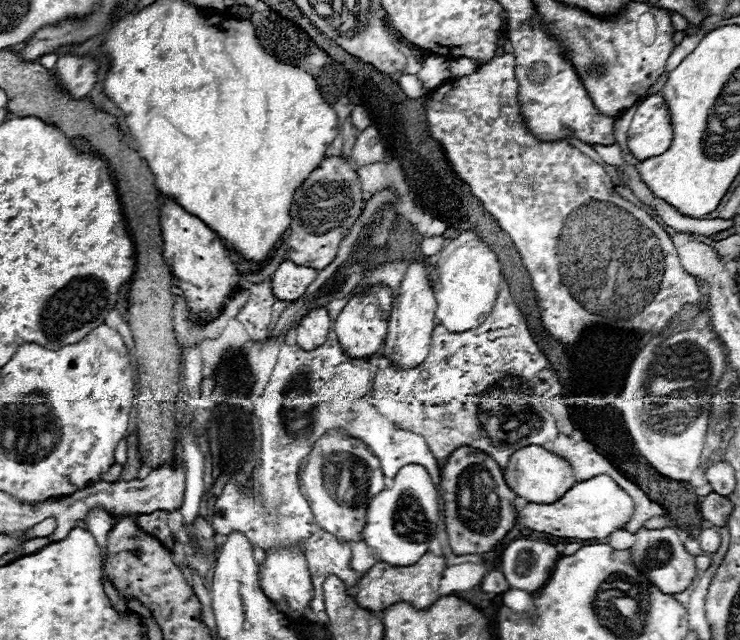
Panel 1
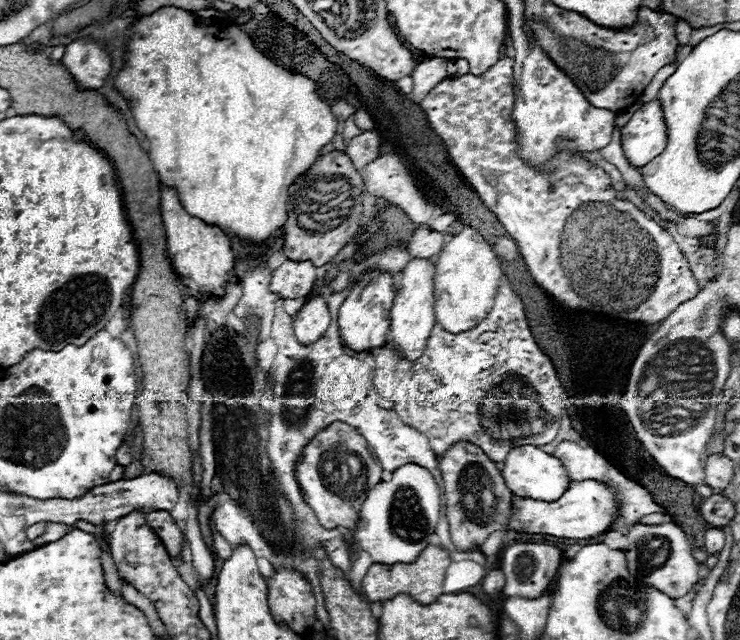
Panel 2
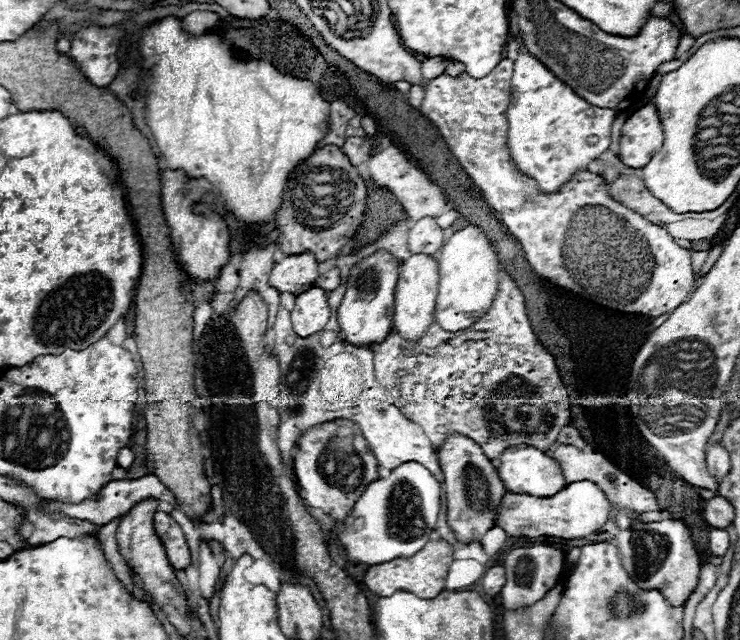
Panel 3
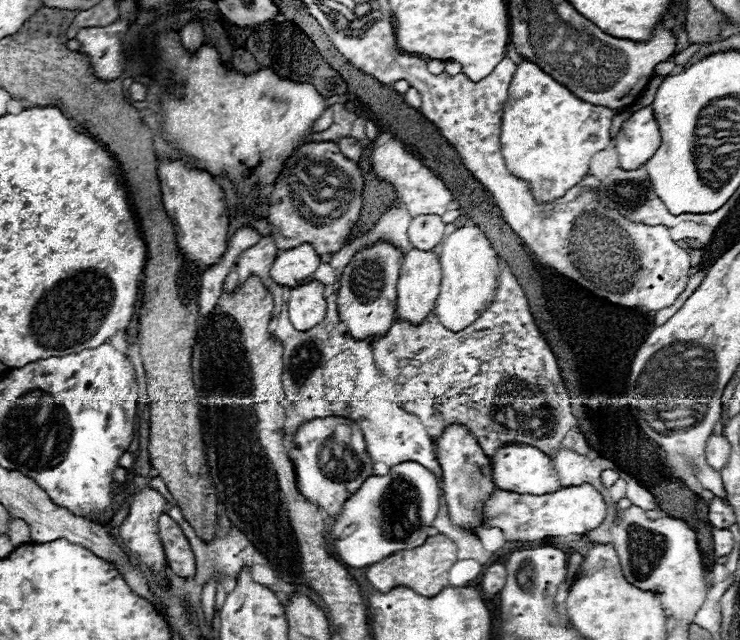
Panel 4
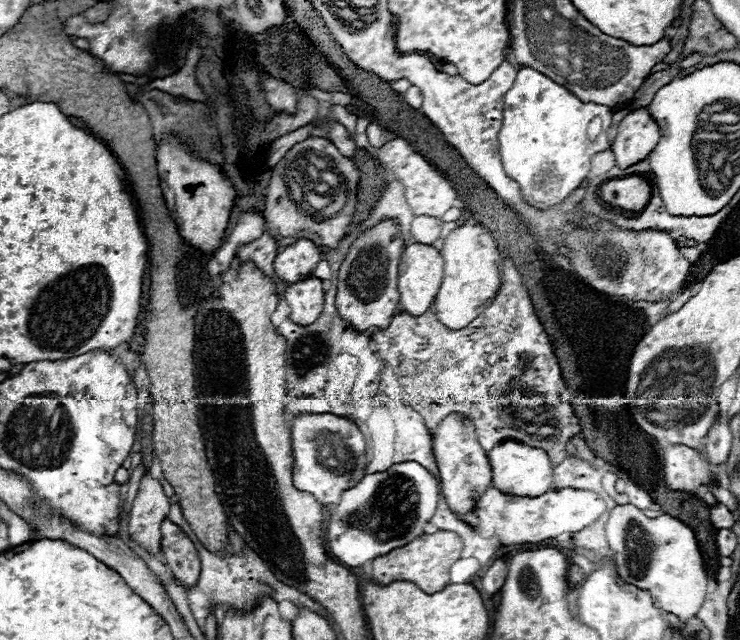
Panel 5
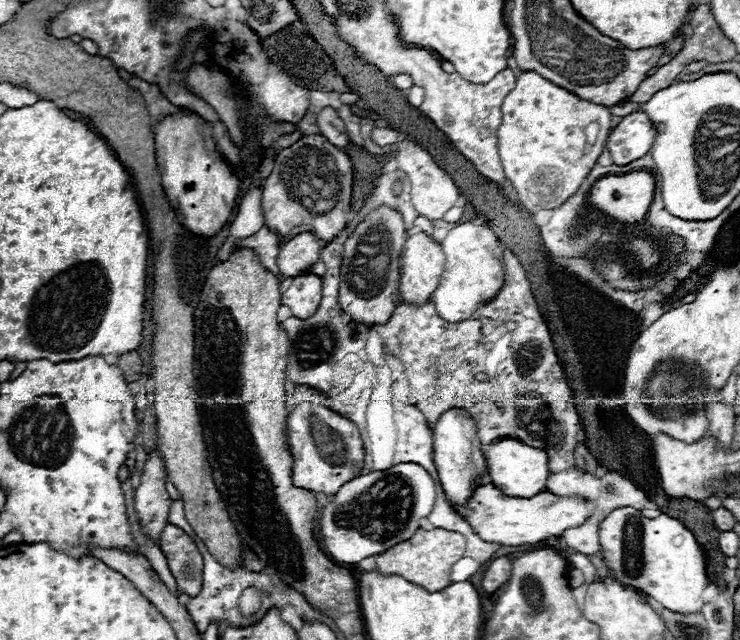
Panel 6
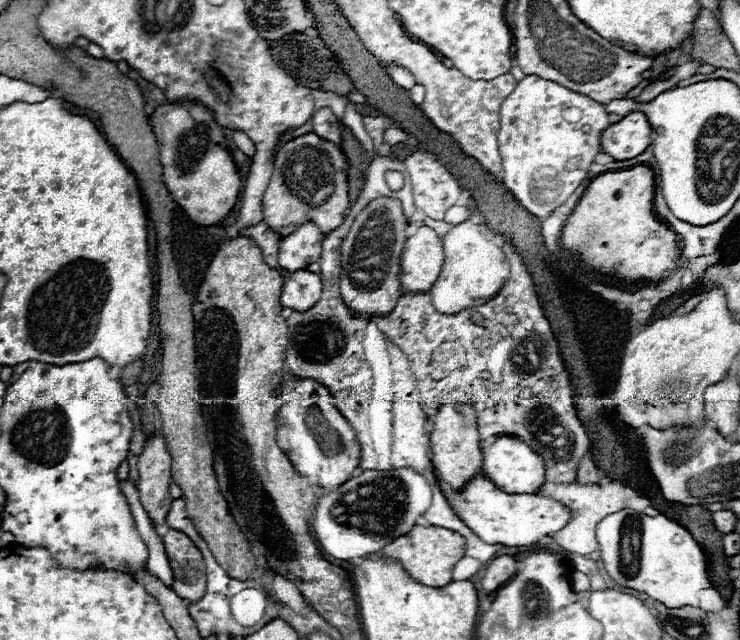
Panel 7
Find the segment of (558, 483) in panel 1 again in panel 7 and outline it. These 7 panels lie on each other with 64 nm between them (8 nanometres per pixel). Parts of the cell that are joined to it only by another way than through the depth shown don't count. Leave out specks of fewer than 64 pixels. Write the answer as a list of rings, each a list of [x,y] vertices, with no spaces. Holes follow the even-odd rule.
[[[492,436],[484,440],[482,444],[482,456],[484,456],[484,474],[486,478],[498,486],[506,494],[534,494],[538,492],[546,482],[546,462],[544,458],[534,452],[528,444],[518,440],[516,436]]]

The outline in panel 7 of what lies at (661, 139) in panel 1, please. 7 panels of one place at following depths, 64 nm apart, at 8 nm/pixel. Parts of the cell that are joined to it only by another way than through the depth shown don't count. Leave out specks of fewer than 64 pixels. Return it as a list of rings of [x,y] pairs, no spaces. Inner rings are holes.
[[[632,112],[602,132],[602,150],[616,162],[640,156],[652,144],[652,128],[642,112]]]

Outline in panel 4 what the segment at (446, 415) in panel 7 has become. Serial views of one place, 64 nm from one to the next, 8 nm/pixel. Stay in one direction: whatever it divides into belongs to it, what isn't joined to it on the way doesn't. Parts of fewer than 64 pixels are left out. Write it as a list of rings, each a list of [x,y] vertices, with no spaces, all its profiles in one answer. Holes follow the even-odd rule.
[[[454,424],[446,428],[446,432],[436,442],[436,458],[442,468],[442,492],[448,504],[448,514],[454,526],[464,528],[468,532],[476,532],[484,524],[484,504],[498,490],[492,480],[492,464],[490,458],[482,452],[480,444],[466,432],[466,428]]]

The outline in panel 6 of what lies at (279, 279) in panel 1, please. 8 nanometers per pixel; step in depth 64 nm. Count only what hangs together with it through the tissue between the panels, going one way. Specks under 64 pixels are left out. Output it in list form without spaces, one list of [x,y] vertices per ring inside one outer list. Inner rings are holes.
[[[302,232],[288,244],[282,244],[276,260],[282,278],[296,278],[306,274],[312,264],[320,262],[320,250],[322,242],[316,240],[316,236],[310,232]]]

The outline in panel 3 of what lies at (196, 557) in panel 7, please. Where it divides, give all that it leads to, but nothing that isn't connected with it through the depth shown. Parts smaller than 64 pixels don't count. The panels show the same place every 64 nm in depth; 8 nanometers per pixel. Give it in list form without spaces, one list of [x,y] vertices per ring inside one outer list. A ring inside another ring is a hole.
[[[156,512],[154,514],[154,528],[164,544],[166,556],[168,556],[170,564],[174,566],[174,570],[186,568],[192,562],[190,550],[188,550],[186,538],[184,538],[180,526],[176,524],[176,520],[166,512]]]

